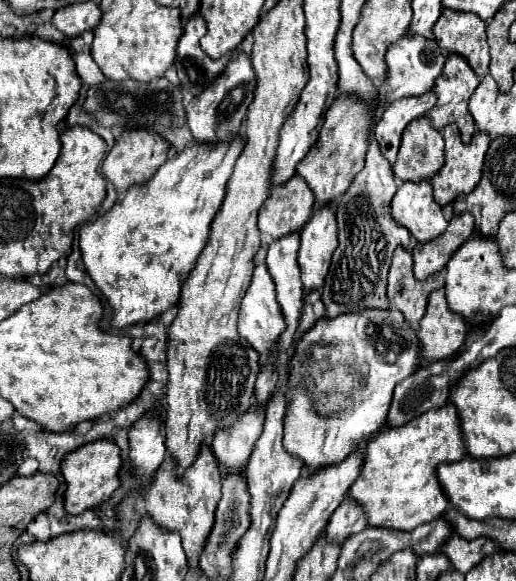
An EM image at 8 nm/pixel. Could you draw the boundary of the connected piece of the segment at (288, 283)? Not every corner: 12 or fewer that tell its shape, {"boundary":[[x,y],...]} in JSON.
{"boundary":[[299,233],[269,245],[267,267],[285,325],[279,349],[289,351],[303,313],[297,263]]}

